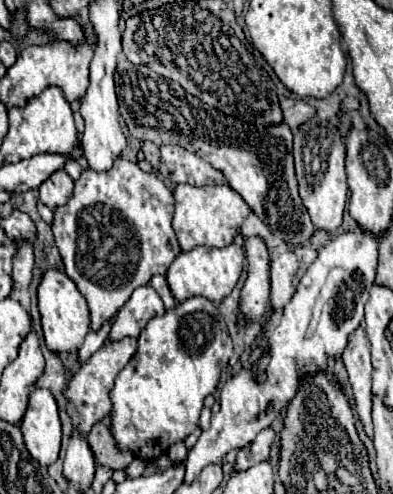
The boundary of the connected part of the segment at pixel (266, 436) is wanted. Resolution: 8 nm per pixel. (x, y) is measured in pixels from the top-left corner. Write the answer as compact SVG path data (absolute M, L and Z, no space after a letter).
M271 428L261 430L251 444L247 444L245 448L241 448L237 452L235 470L241 472L241 470L247 470L247 468L251 468L251 466L267 460L269 450L271 450L271 444L273 444L273 438L275 438L275 432Z

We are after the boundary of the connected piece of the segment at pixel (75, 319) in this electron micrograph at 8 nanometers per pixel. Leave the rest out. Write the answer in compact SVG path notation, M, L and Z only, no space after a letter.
M47 270L39 286L39 312L45 344L55 354L73 354L81 348L85 334L89 332L89 308L75 282L59 270Z

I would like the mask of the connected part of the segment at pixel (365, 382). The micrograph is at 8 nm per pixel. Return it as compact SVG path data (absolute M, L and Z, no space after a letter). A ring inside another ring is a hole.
M363 324L349 336L349 344L341 354L345 368L349 372L349 382L353 386L353 396L357 402L357 412L361 424L369 436L373 436L371 424L371 356L369 356L369 340L365 336Z

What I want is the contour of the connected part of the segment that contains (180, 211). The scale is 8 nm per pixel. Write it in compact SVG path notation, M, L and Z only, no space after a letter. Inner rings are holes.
M179 184L173 190L173 196L175 196L173 230L177 234L177 240L183 252L193 250L195 246L215 246L215 248L229 246L239 234L241 222L249 214L249 206L245 204L245 200L227 184L201 186L201 188Z

